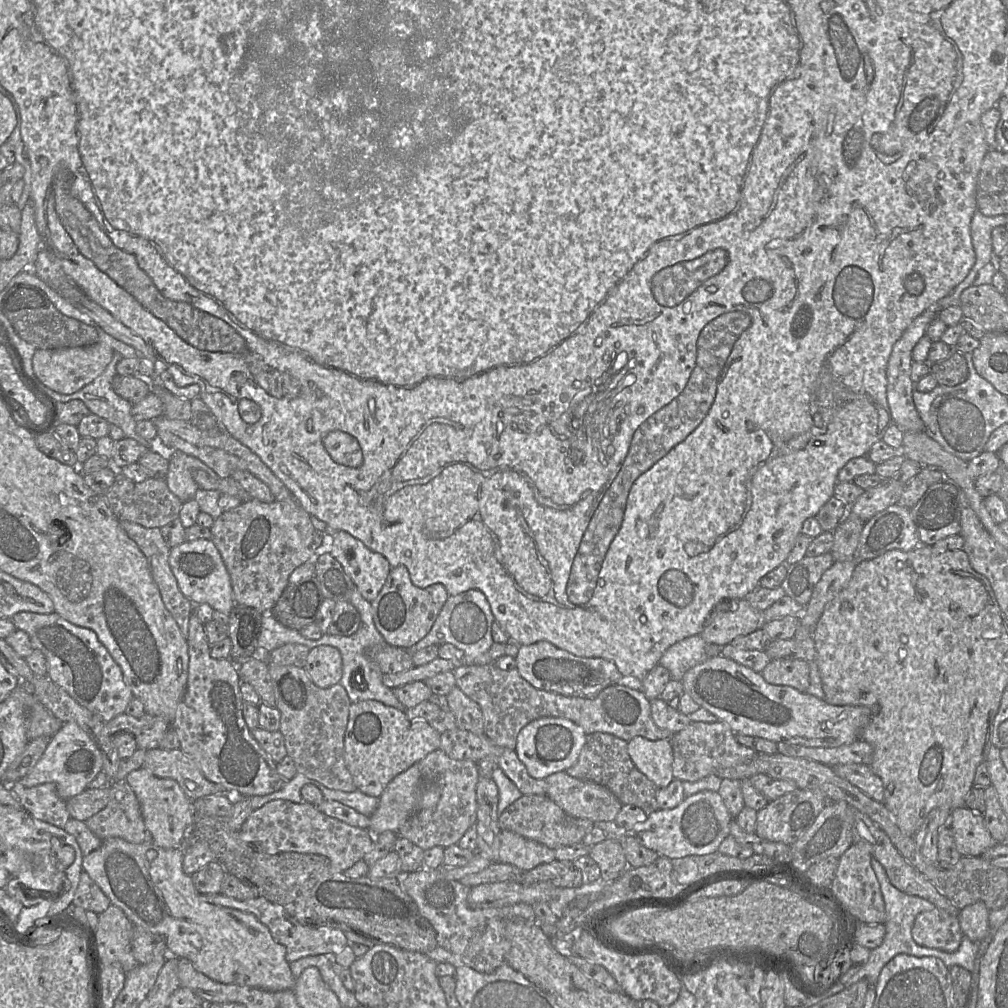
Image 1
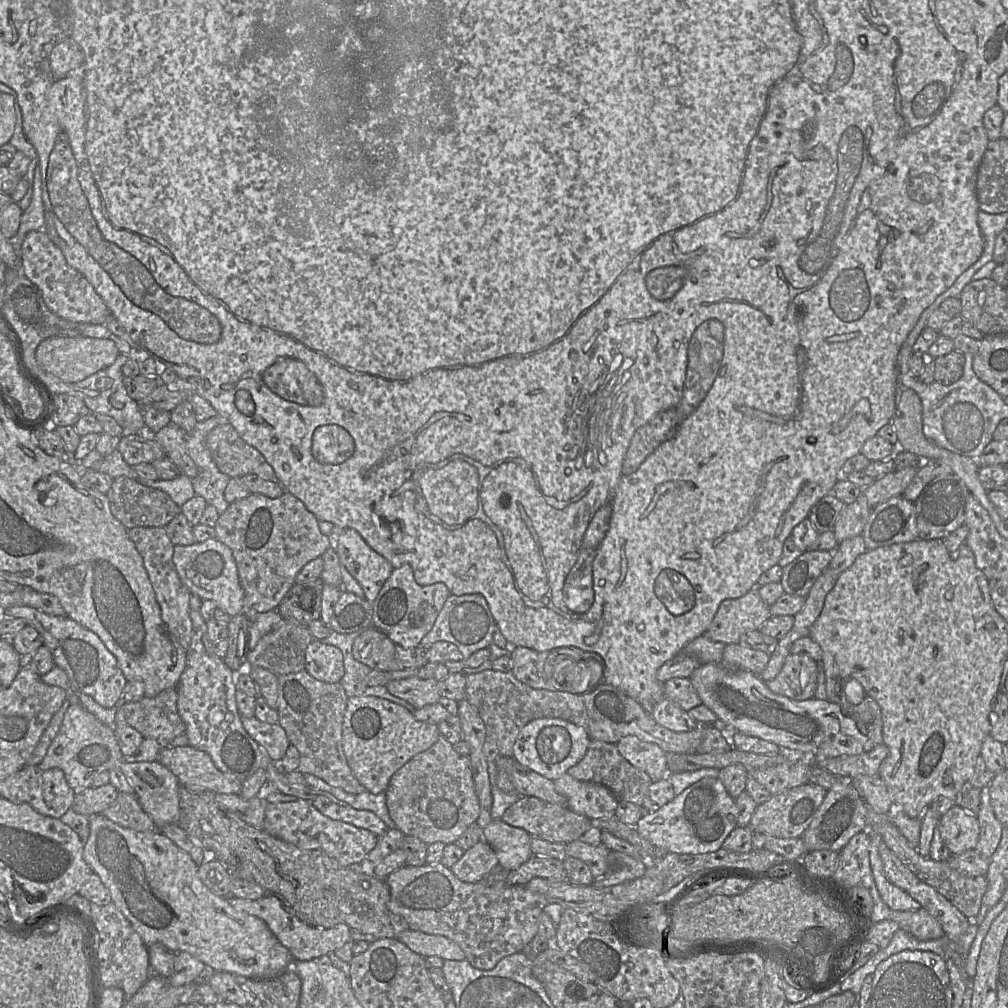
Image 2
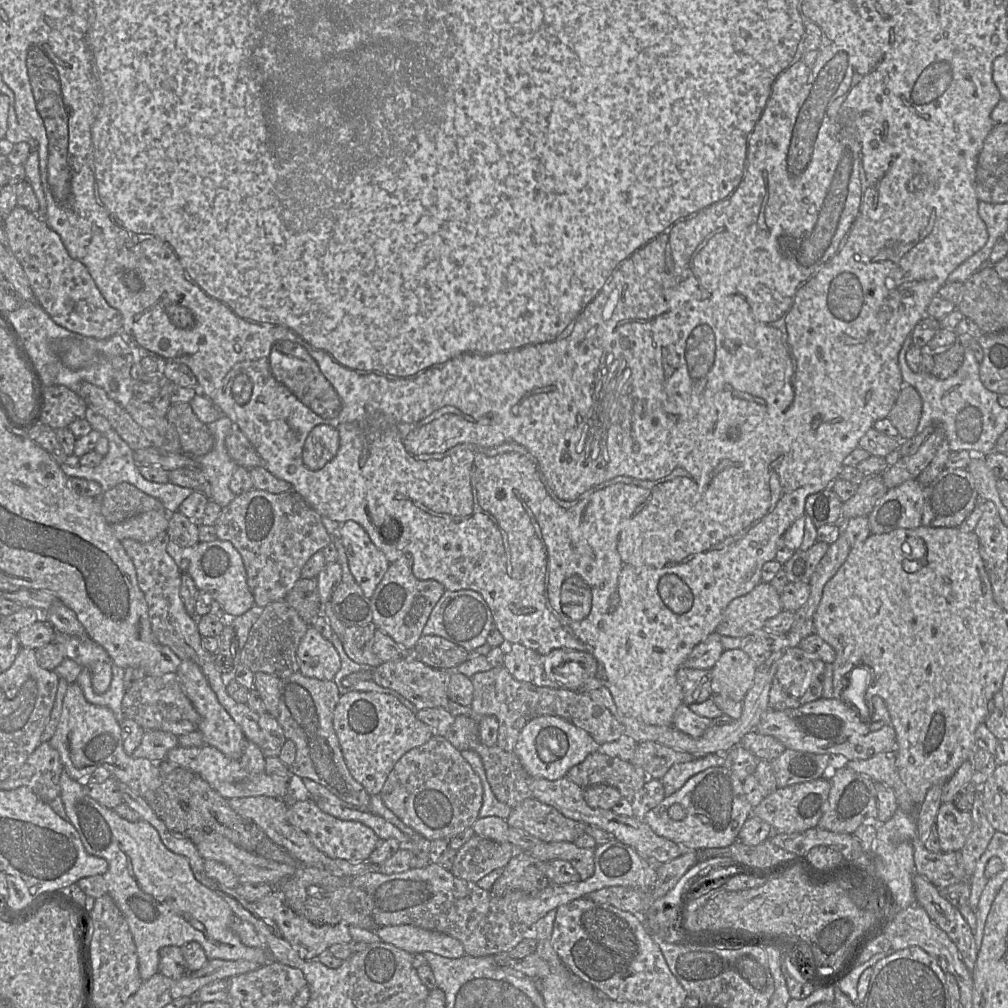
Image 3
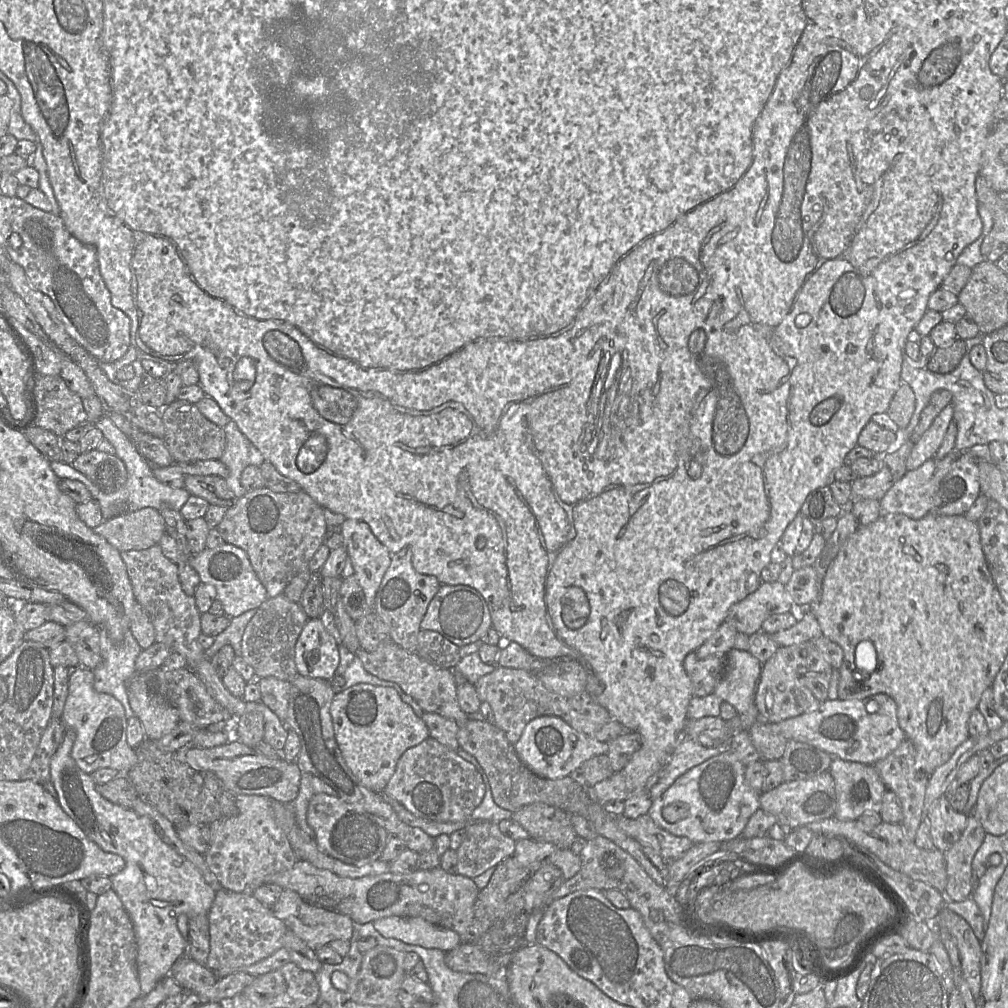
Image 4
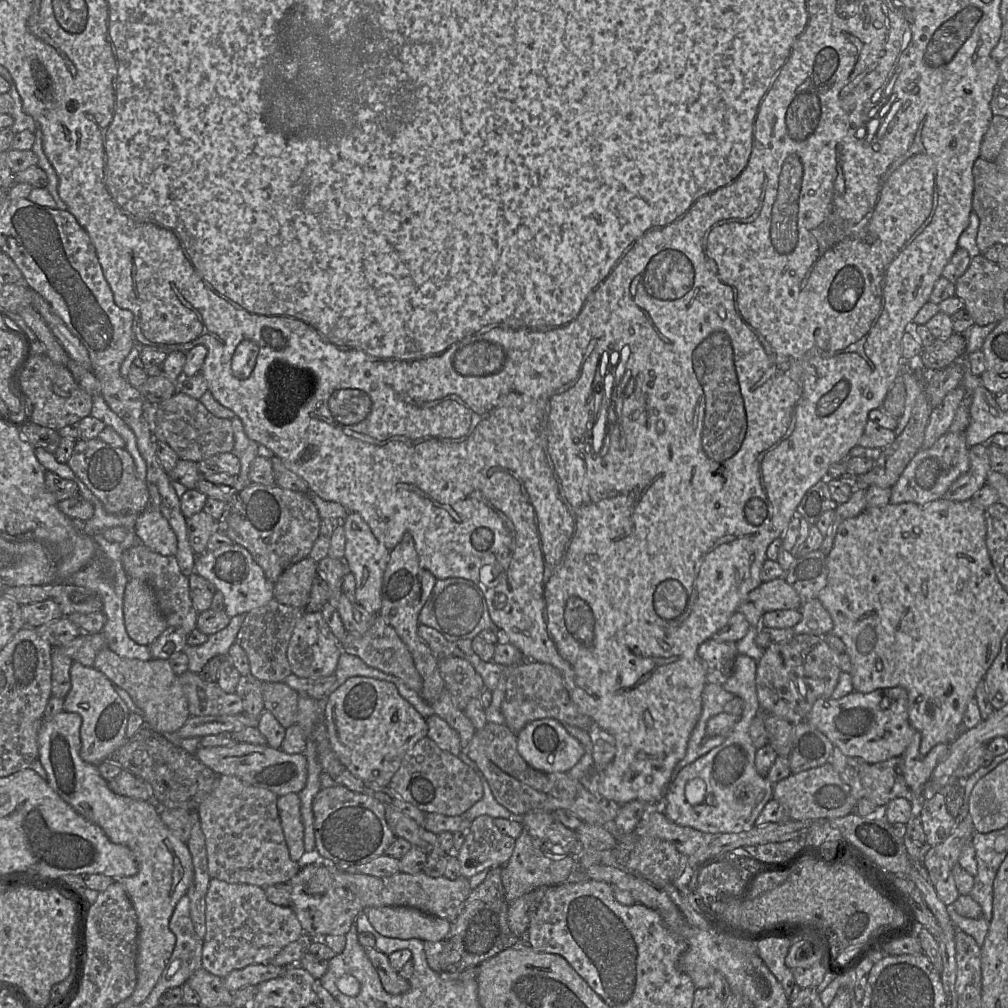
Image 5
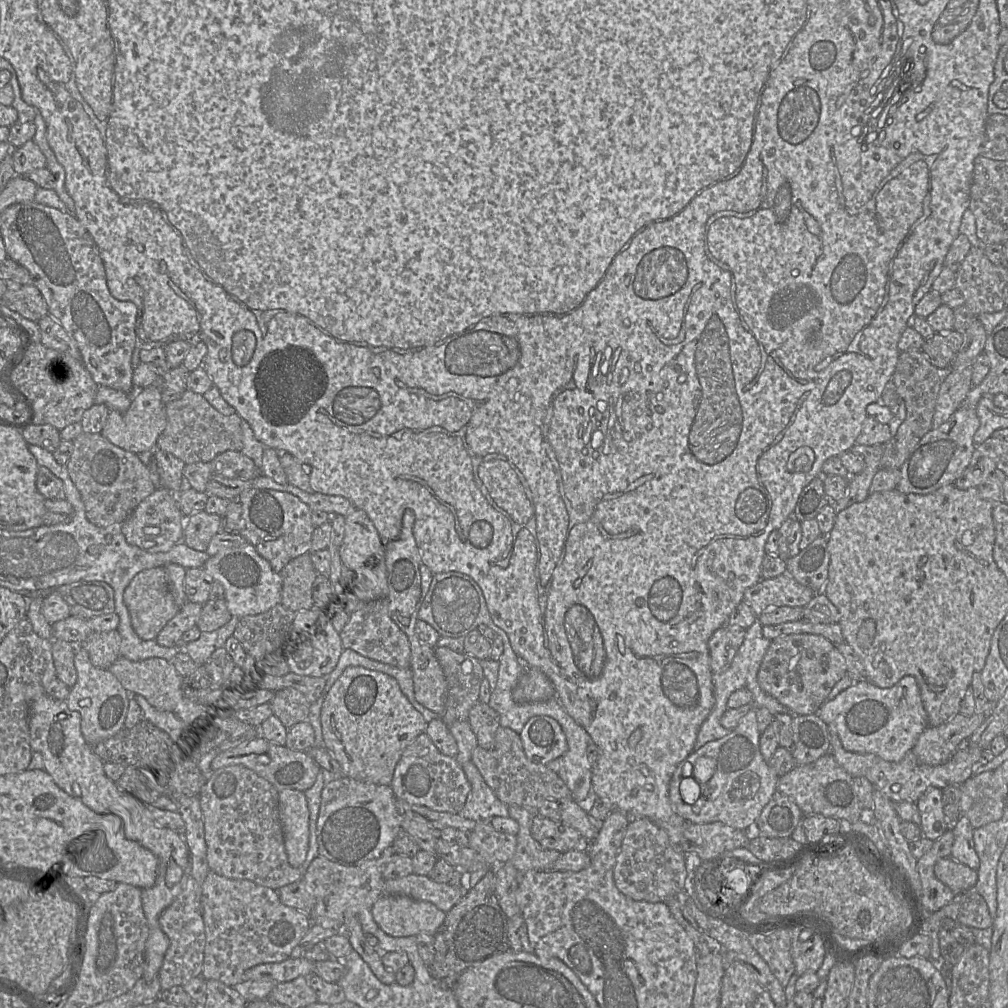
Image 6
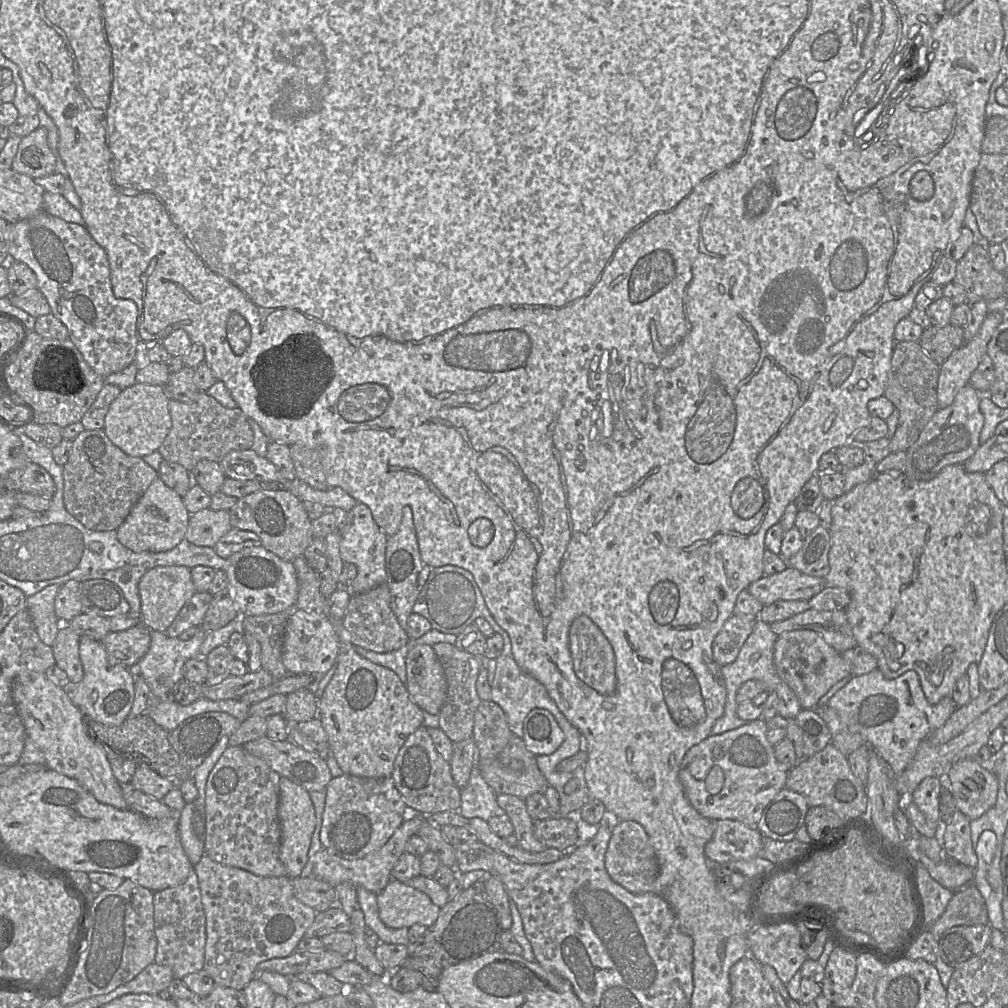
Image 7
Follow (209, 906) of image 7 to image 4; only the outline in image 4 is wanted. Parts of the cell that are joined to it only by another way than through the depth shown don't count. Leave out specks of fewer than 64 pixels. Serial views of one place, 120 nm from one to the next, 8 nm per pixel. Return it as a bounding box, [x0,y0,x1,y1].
[205,888,290,978]

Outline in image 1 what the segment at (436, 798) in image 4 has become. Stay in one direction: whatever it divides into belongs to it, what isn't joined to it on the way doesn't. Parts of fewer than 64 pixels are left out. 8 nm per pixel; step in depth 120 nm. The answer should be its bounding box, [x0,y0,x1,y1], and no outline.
[398,749,479,850]

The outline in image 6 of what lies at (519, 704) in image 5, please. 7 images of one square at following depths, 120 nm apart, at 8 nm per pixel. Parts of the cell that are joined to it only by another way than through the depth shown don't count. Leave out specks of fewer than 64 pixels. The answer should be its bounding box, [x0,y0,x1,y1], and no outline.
[512,667,556,704]

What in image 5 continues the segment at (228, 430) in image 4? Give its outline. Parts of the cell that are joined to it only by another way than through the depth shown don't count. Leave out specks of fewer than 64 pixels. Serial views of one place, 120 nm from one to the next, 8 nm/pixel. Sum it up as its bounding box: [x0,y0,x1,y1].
[232,416,262,487]

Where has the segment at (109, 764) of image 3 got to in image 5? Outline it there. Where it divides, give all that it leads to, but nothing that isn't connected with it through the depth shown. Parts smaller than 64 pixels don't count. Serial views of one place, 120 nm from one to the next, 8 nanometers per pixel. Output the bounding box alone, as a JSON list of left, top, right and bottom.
[64,661,130,765]

